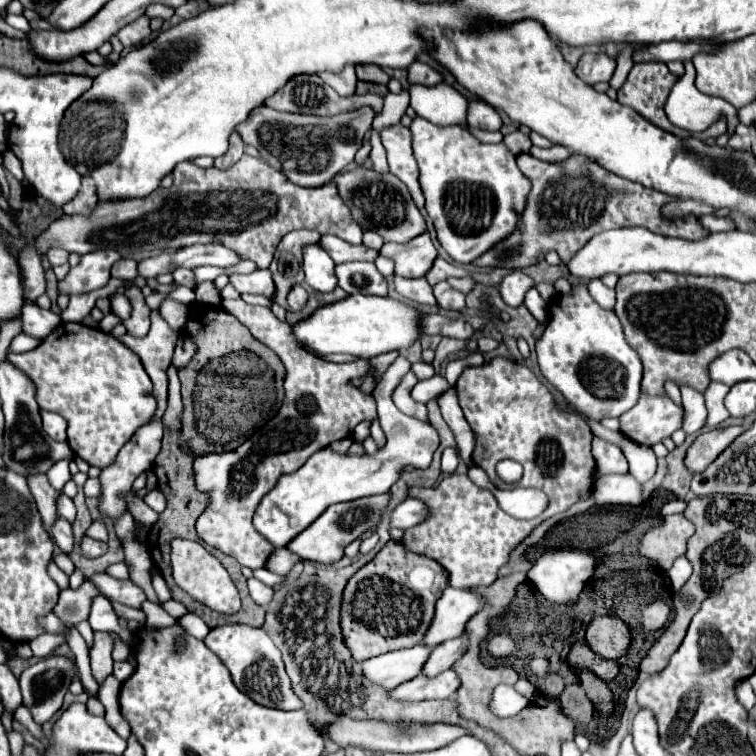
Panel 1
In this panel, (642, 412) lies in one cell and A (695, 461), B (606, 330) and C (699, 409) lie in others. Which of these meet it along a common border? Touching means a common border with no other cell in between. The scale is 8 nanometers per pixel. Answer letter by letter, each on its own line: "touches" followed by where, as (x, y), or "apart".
A: apart
B: touches (631, 407)
C: touches (682, 417)

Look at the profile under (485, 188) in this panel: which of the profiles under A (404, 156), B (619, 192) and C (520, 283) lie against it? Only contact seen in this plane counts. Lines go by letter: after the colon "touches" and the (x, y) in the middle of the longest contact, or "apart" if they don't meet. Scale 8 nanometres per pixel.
A: touches (417, 166)
B: touches (521, 213)
C: apart

